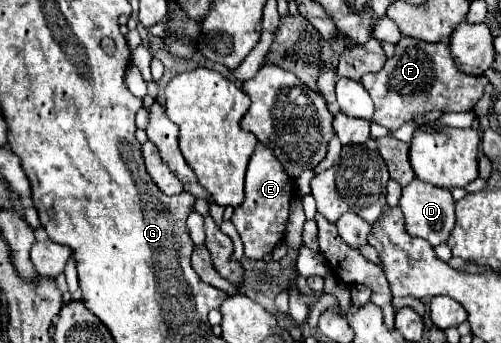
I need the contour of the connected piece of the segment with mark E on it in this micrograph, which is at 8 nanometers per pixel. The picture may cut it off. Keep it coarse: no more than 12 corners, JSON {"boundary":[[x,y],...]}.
{"boundary":[[266,144],[248,162],[232,224],[246,258],[282,242],[292,178]]}

